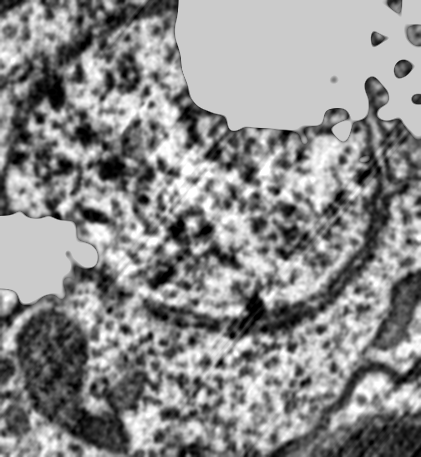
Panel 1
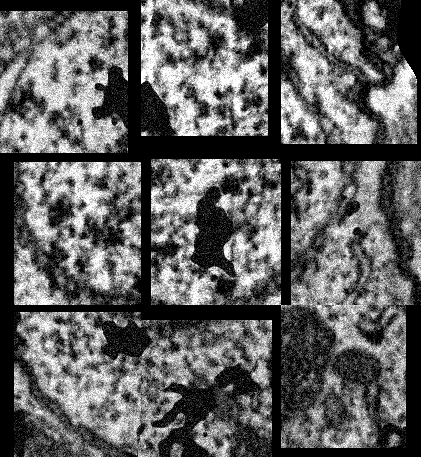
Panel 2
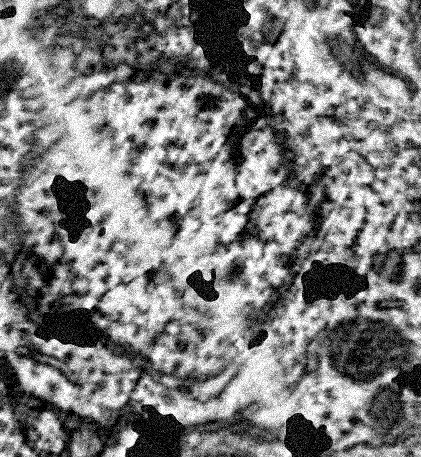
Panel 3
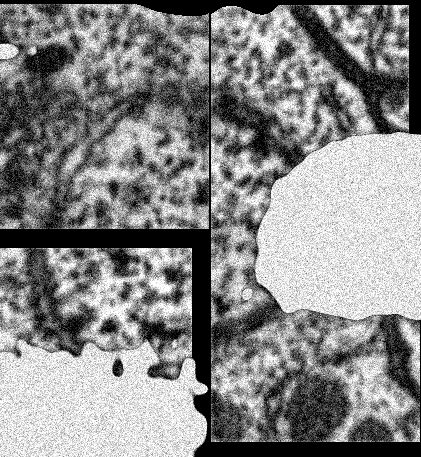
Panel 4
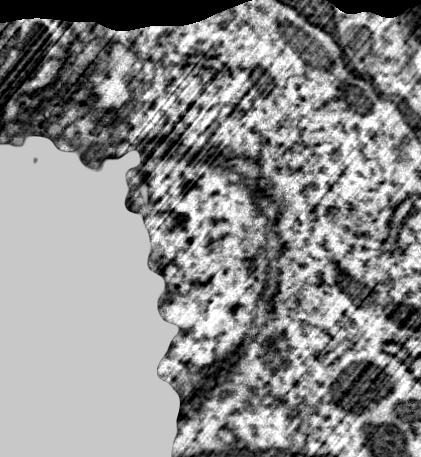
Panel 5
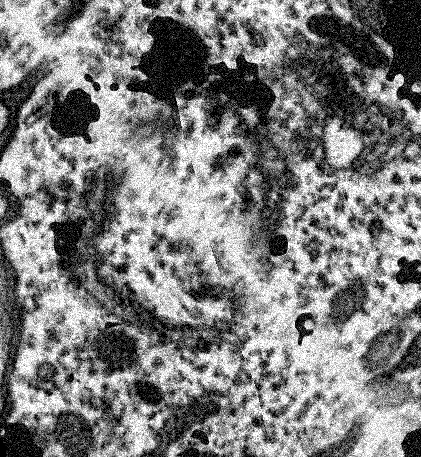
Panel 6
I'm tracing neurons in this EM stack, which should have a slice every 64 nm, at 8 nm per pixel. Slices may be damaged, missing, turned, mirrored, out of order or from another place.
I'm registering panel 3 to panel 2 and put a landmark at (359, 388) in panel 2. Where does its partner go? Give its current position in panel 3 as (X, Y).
(411, 410)

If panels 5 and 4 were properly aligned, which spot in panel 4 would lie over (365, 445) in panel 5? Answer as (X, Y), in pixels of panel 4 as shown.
(373, 412)

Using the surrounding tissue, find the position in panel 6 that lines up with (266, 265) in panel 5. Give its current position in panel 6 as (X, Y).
(195, 344)

